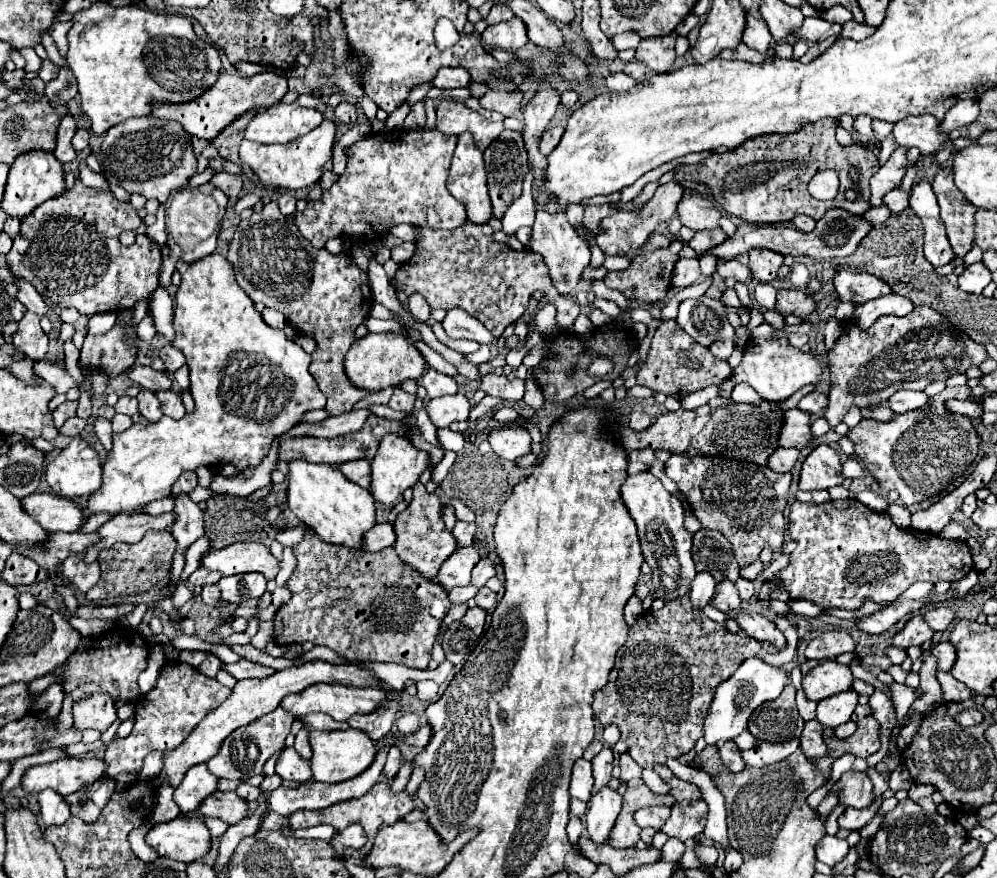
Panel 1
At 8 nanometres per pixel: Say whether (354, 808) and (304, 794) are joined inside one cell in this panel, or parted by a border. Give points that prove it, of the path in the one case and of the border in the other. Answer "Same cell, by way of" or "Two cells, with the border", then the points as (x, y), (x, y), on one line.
Two cells, with the border (289, 816), (295, 813), (295, 811), (321, 810), (341, 801), (358, 799), (366, 795), (369, 789), (372, 789), (373, 785), (379, 782)

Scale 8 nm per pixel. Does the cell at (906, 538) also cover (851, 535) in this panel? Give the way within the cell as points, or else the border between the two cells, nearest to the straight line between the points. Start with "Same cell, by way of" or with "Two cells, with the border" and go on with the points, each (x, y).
Same cell, by way of (859, 544)

